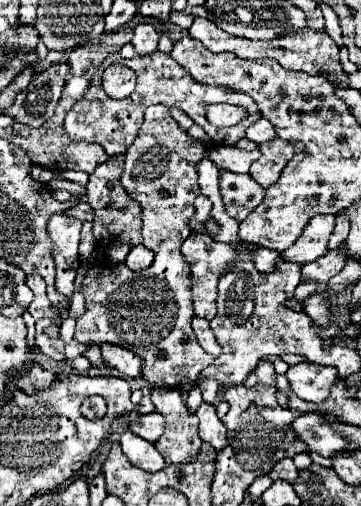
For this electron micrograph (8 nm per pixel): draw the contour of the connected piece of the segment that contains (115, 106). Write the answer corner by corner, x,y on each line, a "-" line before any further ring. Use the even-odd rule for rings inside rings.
153,51
153,53
147,53
147,55
135,55
133,59
123,59
121,55
117,53
111,53
103,63
101,67
97,69
93,81
91,81
91,87
89,91
85,93
85,97
81,101
77,101
77,105
73,105
73,109
67,113
65,117
65,131
69,133
69,137
73,139
83,139
83,141
93,141
93,143
99,143
101,147
105,147
107,155
119,155
119,153
125,153
127,147
133,143
133,139
137,137
137,131
143,123
143,111
153,105
153,103
163,103
167,107
177,107
181,111
185,111
195,123
199,123
205,133
209,135
209,139
215,143
215,145
225,145
225,147
233,147
241,137
245,137
245,129
249,125
253,125
255,121
261,119
261,113
257,109
257,103
243,91
235,91
235,89
229,89
229,87
215,87
215,85
201,85
197,81
193,81
185,69
181,69
181,65
167,53
161,53
161,51
-
111,63
123,63
127,67
131,67
137,75
137,87
135,91
125,97
123,101
113,101
105,91
103,91
103,85
101,85
101,75
103,71
111,65
-
213,103
229,103
229,105
241,105
249,111
249,117
235,125
235,127
227,127
227,129
217,129
213,127
207,117
205,117
205,111
209,105

